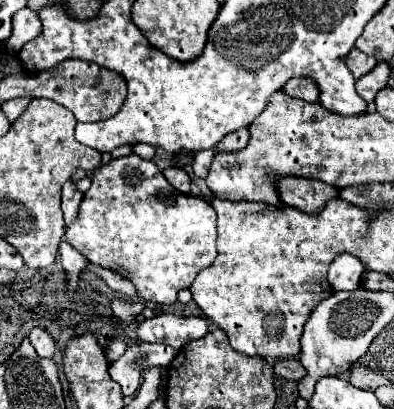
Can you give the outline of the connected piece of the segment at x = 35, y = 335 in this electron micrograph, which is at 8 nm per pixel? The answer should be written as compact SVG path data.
M34 328L28 338L30 338L30 342L36 348L40 358L54 358L56 342L54 342L54 338L48 332L44 332L42 328Z

